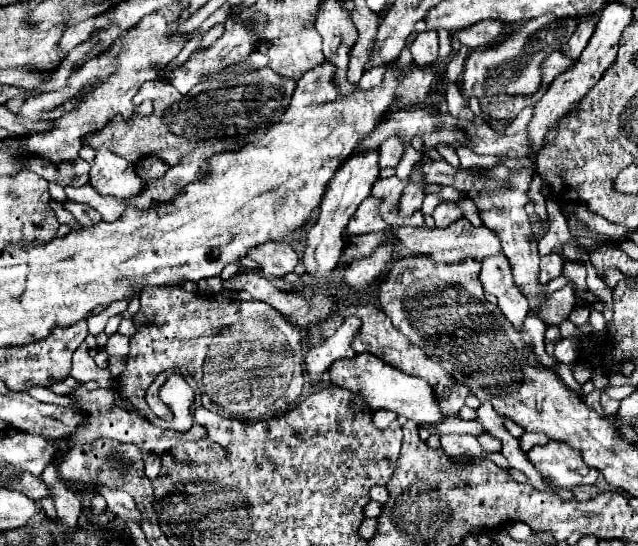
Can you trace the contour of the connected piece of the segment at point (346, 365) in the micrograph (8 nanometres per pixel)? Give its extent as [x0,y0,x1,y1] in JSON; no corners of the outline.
[329,353,447,425]

